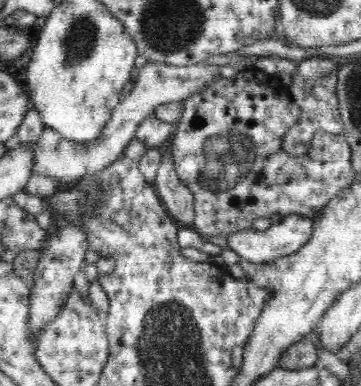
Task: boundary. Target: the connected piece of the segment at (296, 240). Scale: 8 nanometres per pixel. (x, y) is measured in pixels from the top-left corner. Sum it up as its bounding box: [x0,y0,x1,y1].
[228,214,313,263]

